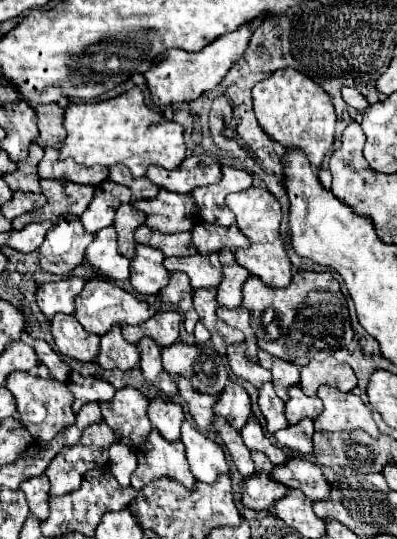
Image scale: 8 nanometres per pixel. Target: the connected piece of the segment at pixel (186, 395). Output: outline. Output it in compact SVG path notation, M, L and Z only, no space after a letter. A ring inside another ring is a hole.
M177 379L177 385L179 385L179 395L187 401L189 413L191 413L193 421L197 423L197 429L199 431L213 431L215 397L195 391L195 387L191 387L191 383L187 379Z

